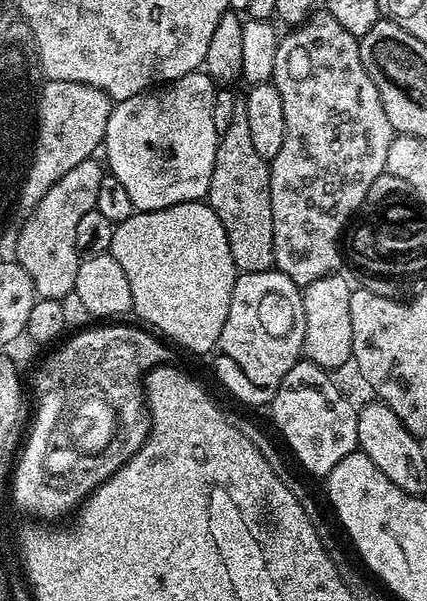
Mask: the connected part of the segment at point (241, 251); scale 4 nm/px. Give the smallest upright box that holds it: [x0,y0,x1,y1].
[208,100,273,273]

